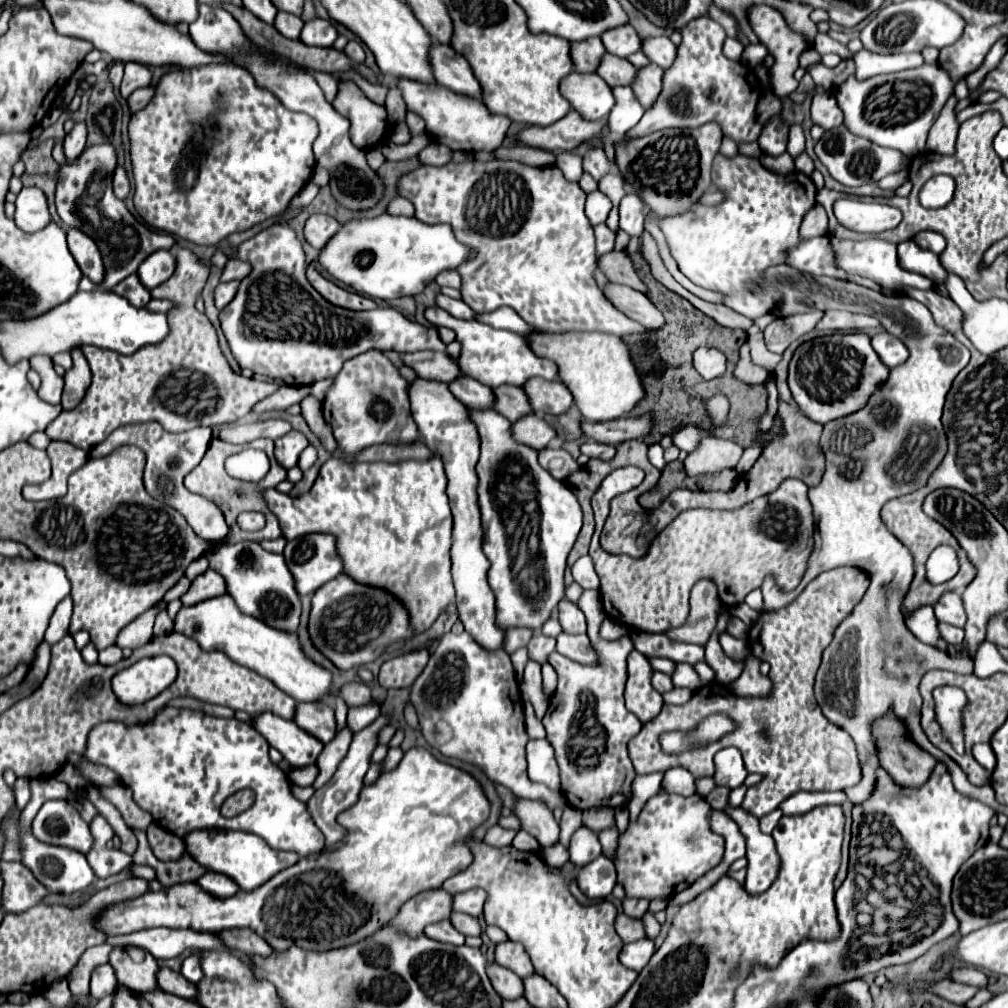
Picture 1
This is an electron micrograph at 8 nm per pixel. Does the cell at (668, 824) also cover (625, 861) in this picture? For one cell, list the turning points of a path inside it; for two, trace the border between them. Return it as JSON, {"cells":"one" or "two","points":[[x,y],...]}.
{"cells":"one","points":[[646,841]]}

